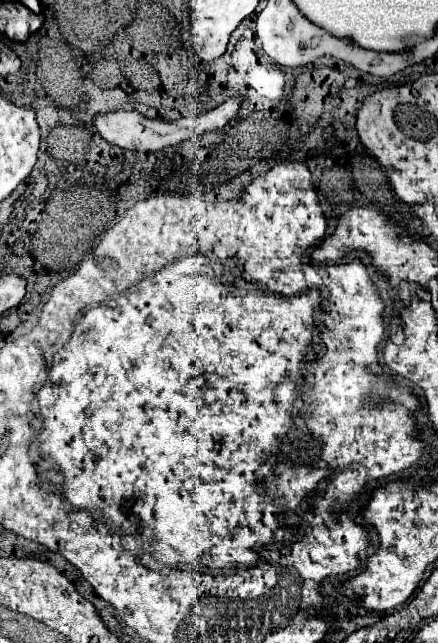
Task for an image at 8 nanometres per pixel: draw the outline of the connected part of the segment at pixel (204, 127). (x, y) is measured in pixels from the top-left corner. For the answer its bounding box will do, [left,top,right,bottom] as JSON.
[93,96,245,152]

